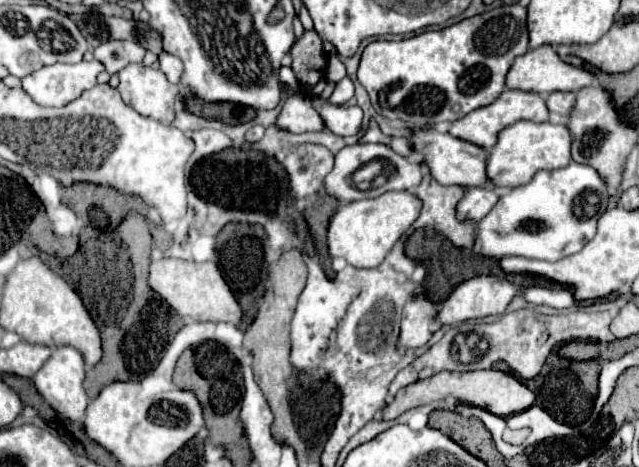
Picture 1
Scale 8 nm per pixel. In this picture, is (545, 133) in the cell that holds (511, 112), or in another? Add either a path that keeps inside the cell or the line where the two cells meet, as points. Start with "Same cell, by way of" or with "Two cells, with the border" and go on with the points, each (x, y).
Two cells, with the border (487, 151), (490, 151), (492, 146), (496, 145), (500, 130), (507, 129), (508, 126), (515, 125), (516, 122), (530, 121), (542, 123), (551, 120)

